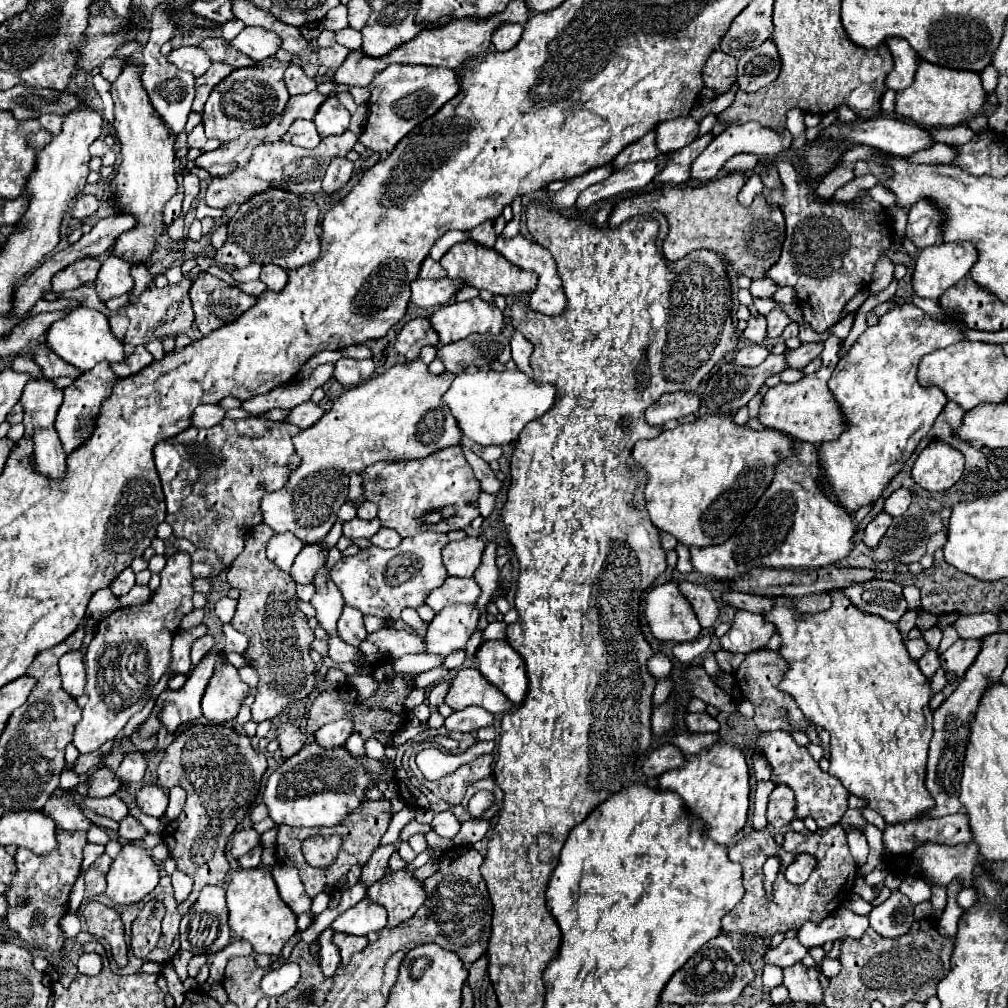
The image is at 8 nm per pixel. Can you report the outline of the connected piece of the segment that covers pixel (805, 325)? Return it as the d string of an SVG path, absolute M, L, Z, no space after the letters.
M800 319L798 322L799 333L798 338L802 344L810 342L824 342L824 333L817 333L812 330L810 324L805 319Z

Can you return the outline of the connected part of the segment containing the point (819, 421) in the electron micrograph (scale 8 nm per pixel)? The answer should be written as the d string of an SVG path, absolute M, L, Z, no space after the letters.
M830 334L824 342L824 352L820 355L824 364L818 372L808 374L800 378L796 384L778 384L770 388L764 394L764 402L758 414L758 420L772 430L786 432L798 440L812 442L812 444L822 444L828 440L838 438L846 430L846 418L842 416L842 410L838 408L838 402L832 398L834 394L828 388L828 380L832 376L832 370L838 364L838 350L840 350L840 338Z

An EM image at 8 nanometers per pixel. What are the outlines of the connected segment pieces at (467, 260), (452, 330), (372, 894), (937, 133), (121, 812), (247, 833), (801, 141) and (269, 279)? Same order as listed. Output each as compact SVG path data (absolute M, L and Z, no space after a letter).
M466 240L462 244L454 244L440 260L442 268L448 272L448 278L462 278L468 286L478 290L492 290L502 296L528 296L536 288L536 278L532 272L524 272L524 268L512 266L504 256L498 256L494 248L482 248L474 244L474 240Z
M482 298L440 306L430 320L442 344L458 342L470 334L500 334L504 328L502 312Z
M402 870L376 882L370 888L368 898L386 906L388 928L394 928L414 916L414 912L424 904L426 892L424 882L414 878L414 870Z
M967 125L939 129L927 128L927 130L934 139L933 144L941 142L955 146L960 146L969 142L975 134Z
M72 790L72 796L78 798L78 800L82 800L94 812L98 812L102 816L108 816L112 820L122 820L122 818L128 816L126 804L116 794L114 796L108 796L108 798L82 798L76 790Z
M254 828L240 830L240 832L236 832L236 836L232 838L230 854L232 854L234 858L240 858L240 856L244 856L246 852L250 852L250 850L258 844L258 840L260 840L260 836L256 834Z
M793 108L787 113L787 129L793 136L792 150L798 150L798 147L804 147L806 144L804 118L805 113L798 108Z
M264 264L262 272L260 272L260 280L268 286L268 290L280 292L286 286L286 282L288 282L288 272L284 268L280 268L280 266Z

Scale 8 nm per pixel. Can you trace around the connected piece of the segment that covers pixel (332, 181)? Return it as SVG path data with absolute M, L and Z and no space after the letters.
M348 158L332 160L332 164L328 166L328 172L324 176L324 182L322 182L322 190L326 194L334 194L334 192L342 190L350 182L354 172L356 172L354 162L350 162Z

